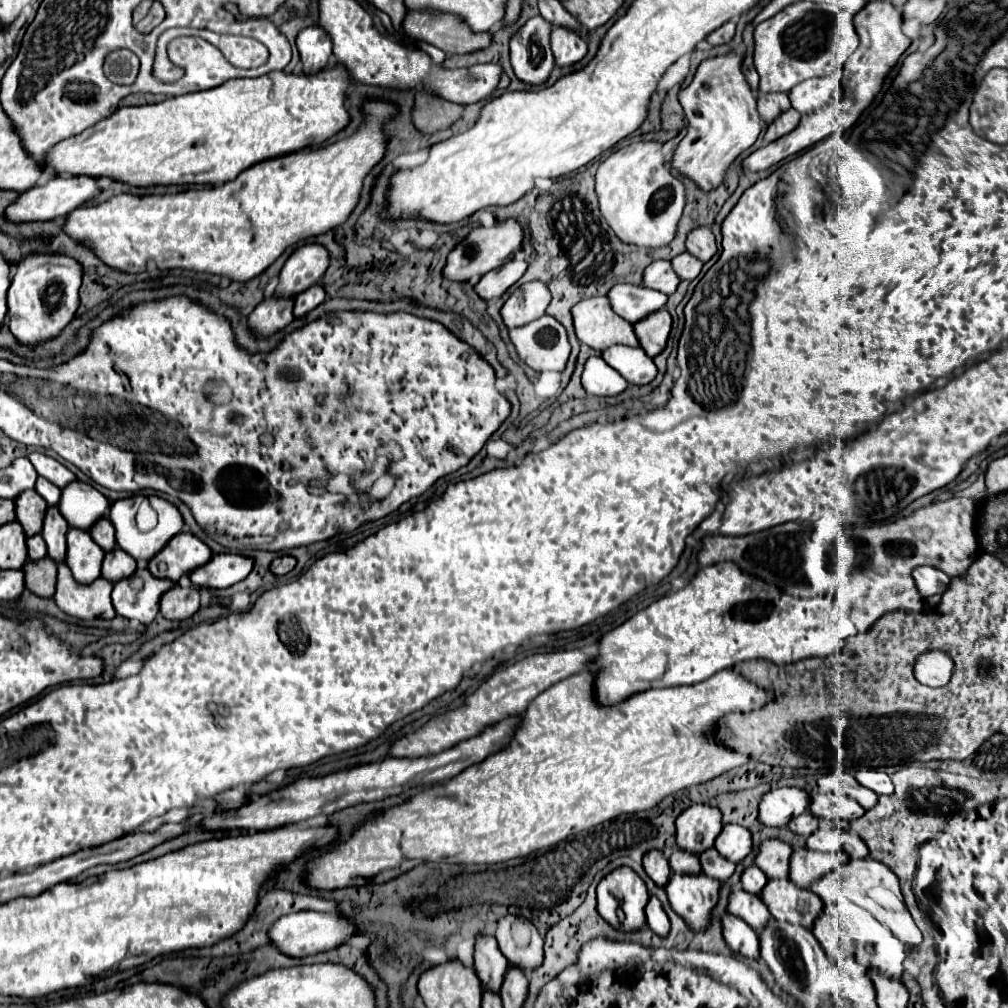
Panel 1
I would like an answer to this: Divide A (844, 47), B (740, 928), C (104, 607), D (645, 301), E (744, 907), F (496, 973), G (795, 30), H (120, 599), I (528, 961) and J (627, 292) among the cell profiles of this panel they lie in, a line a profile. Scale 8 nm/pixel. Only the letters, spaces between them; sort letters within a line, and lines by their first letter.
A G
B
C
D J
E
F
H
I

